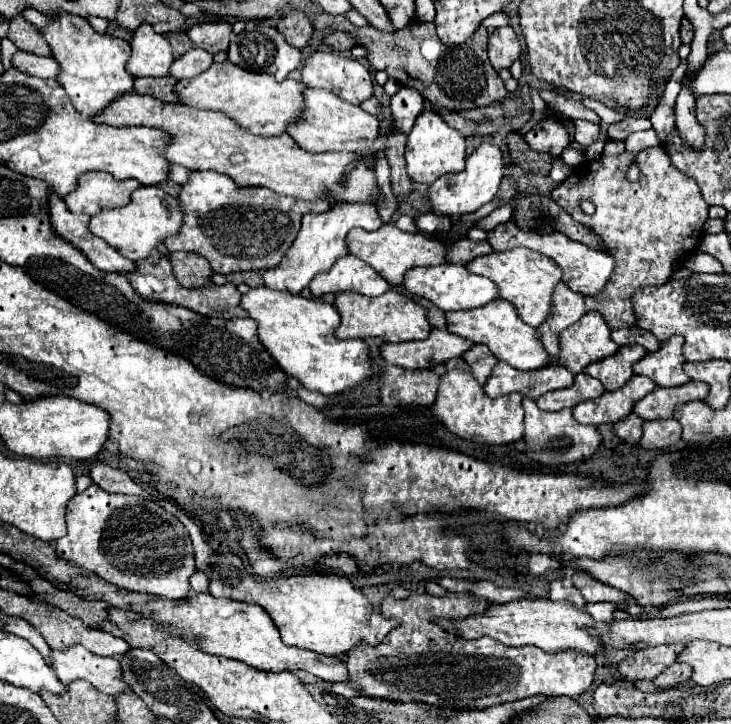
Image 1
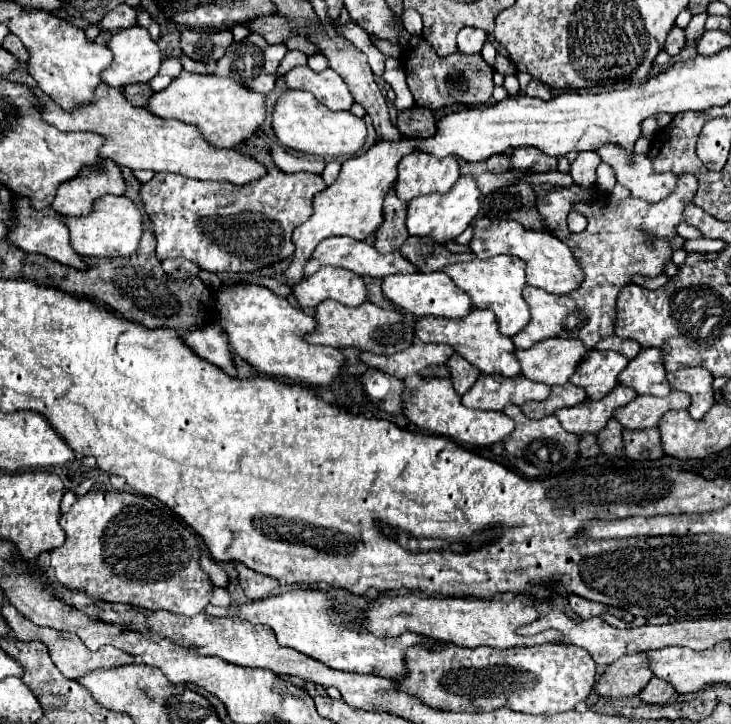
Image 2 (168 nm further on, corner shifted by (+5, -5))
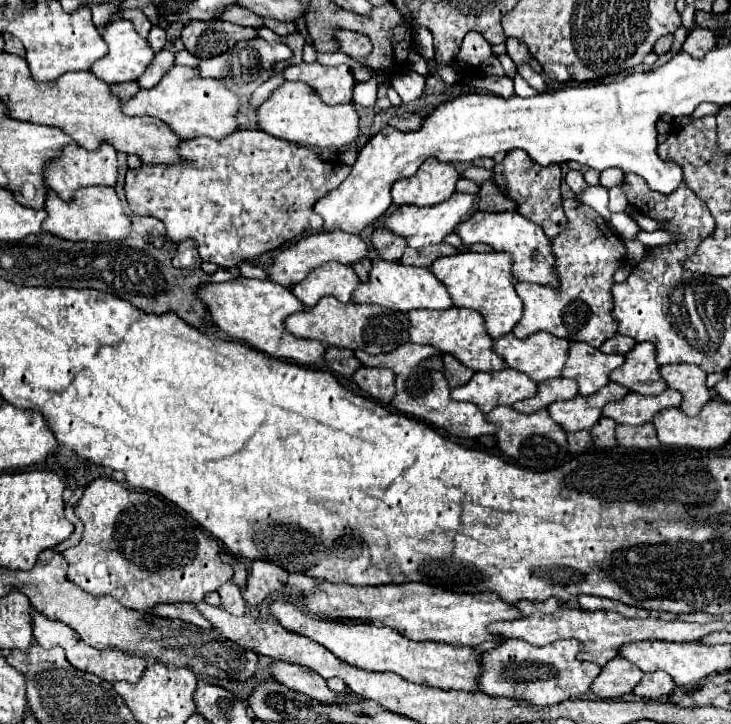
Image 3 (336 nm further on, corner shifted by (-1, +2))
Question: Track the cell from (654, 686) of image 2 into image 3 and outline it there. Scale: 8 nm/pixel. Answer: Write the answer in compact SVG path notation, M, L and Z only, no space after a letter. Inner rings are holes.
M656 671L656 673L646 673L644 679L636 685L634 693L642 699L660 699L664 695L670 695L674 687L676 685L668 673Z

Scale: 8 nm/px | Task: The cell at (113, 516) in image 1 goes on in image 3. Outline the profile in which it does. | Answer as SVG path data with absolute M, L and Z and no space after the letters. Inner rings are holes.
M100 477L84 489L74 513L84 523L84 535L76 547L66 549L62 555L70 565L68 579L92 595L110 595L124 607L146 611L156 603L200 603L206 593L218 591L220 585L232 579L232 567L218 557L218 541L180 507L156 493L134 491Z

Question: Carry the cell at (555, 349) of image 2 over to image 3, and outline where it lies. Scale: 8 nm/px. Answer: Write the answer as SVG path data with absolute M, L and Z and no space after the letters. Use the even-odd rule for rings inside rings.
M546 331L534 333L534 335L526 337L526 339L516 339L510 333L510 335L504 335L504 337L496 339L494 347L496 347L498 355L504 355L504 361L506 361L506 365L510 369L518 369L518 371L526 373L530 379L534 379L536 383L540 383L540 381L546 381L546 379L562 377L564 363L568 359L570 341L568 339L560 339L560 337L556 337L552 333L546 333Z

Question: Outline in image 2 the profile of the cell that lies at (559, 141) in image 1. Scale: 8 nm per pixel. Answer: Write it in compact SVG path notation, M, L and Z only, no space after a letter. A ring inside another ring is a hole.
M518 148L510 156L510 166L514 172L552 172L556 170L556 160L538 154L534 148Z

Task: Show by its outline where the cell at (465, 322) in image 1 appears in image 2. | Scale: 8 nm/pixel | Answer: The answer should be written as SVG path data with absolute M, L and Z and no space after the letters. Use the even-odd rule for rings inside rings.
M472 310L464 318L436 318L436 316L424 316L414 322L414 334L420 342L432 342L432 344L448 344L454 348L456 354L460 354L464 360L468 360L474 368L480 370L480 374L486 376L518 376L520 366L514 358L514 344L508 336L498 334L494 312L490 310Z

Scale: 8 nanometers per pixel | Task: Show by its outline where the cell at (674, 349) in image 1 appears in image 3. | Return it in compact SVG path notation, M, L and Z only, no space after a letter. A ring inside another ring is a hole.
M638 343L628 355L622 367L612 371L614 383L624 383L640 395L660 395L668 385L660 379L660 365L656 363L656 347L652 343Z

